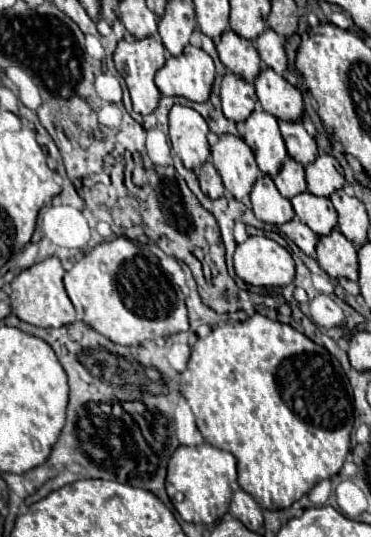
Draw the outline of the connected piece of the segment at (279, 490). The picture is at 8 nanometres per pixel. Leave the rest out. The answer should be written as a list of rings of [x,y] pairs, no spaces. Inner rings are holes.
[[[228,314],[222,315],[222,320],[218,324],[212,324],[213,330],[210,336],[206,338],[198,338],[198,342],[192,346],[192,356],[188,362],[188,368],[184,370],[184,374],[180,374],[180,394],[186,398],[188,406],[194,412],[196,418],[196,426],[204,436],[204,442],[226,450],[230,454],[234,454],[236,464],[238,464],[238,484],[242,490],[246,490],[262,508],[266,510],[282,510],[292,506],[296,500],[300,500],[302,496],[306,496],[314,484],[318,484],[320,480],[332,478],[334,474],[340,472],[348,452],[350,452],[350,432],[354,426],[354,398],[352,398],[352,388],[350,382],[346,378],[346,374],[342,372],[338,360],[332,360],[330,352],[318,344],[314,344],[310,338],[306,338],[304,334],[300,334],[298,330],[294,330],[288,324],[280,324],[274,320],[268,320],[262,314],[254,314],[252,318],[244,320],[244,322],[236,322],[234,326],[227,324]]]

